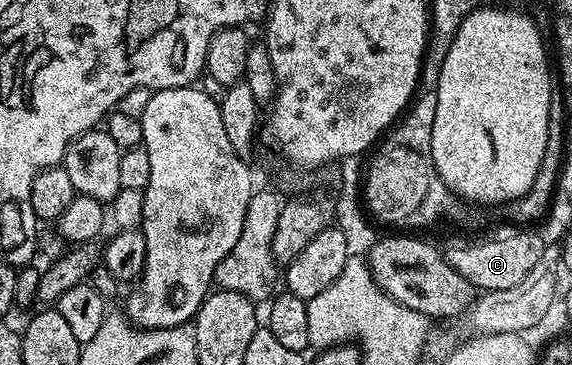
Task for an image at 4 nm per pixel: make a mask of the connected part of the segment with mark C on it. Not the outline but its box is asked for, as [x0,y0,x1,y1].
[442,224,546,292]

